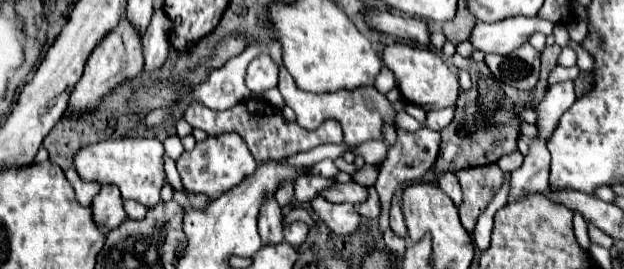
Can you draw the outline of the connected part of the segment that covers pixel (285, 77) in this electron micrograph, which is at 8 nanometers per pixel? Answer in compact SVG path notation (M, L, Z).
M280 65L280 81L278 89L286 101L286 105L296 113L296 121L304 129L316 129L326 119L336 119L342 123L344 143L352 149L366 141L384 141L382 129L386 123L396 125L396 109L374 85L362 85L362 89L338 89L336 93L306 93L296 87L292 75Z

